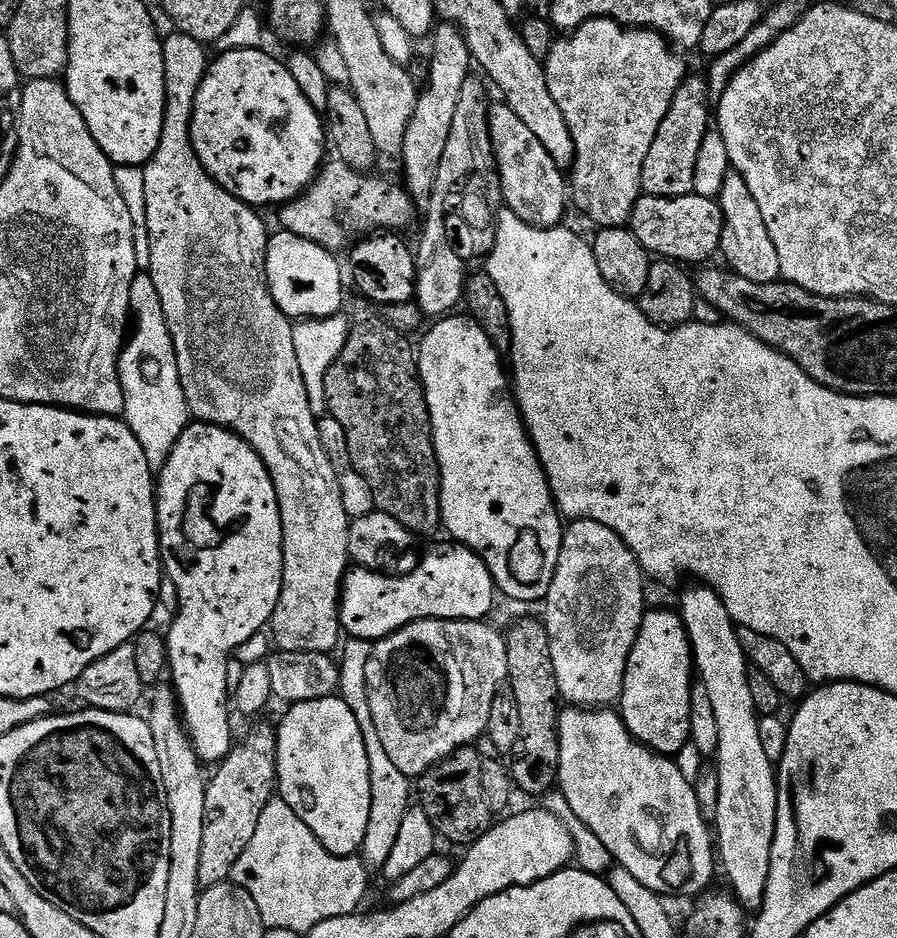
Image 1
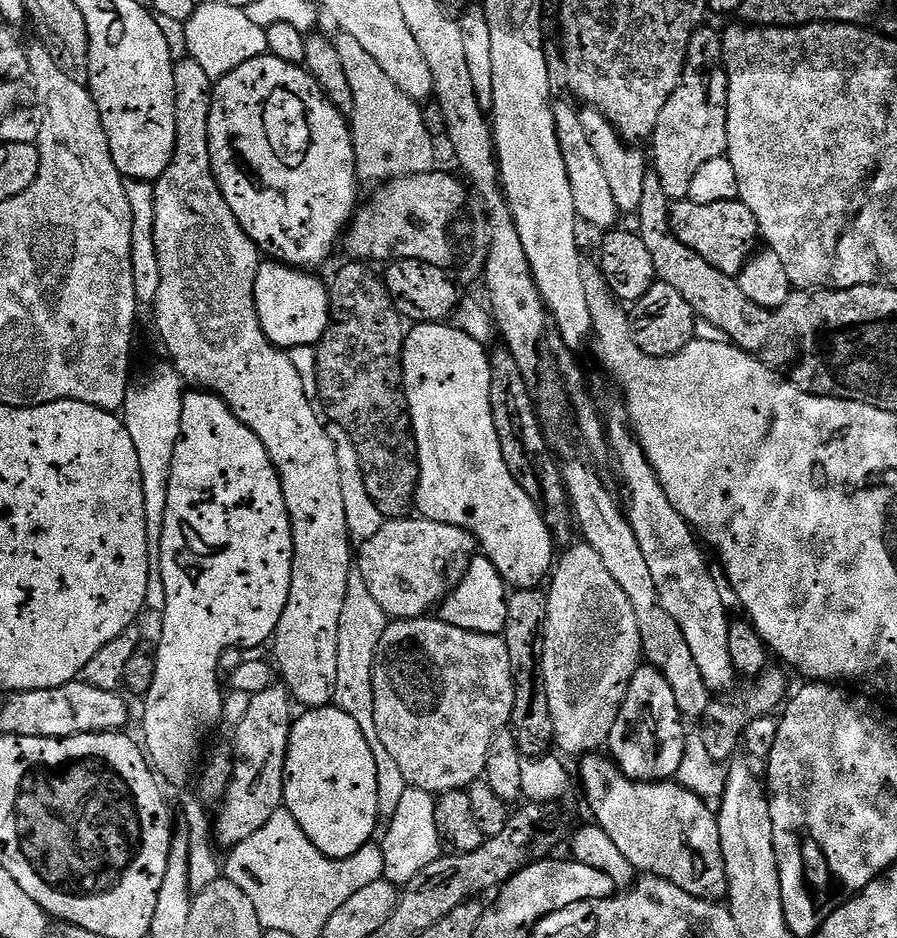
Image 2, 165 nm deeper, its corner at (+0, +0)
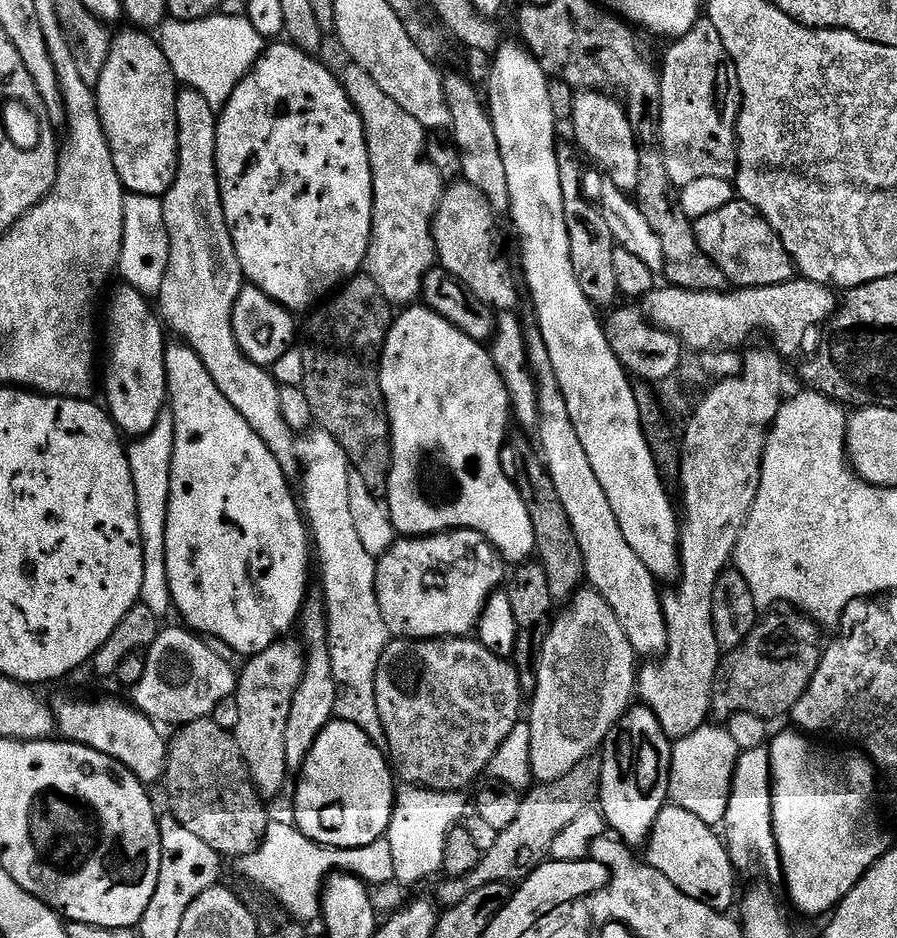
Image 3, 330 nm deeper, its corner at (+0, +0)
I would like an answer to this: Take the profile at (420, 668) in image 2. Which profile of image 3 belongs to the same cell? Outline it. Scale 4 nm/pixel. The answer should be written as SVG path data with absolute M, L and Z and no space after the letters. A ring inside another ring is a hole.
M393 639L378 662L376 701L395 775L399 779L401 776L404 784L433 788L436 792L459 792L467 789L467 784L475 785L485 775L483 772L491 765L494 754L498 754L502 742L506 742L510 730L521 723L520 696L520 675L515 667L505 657L490 654L479 639Z

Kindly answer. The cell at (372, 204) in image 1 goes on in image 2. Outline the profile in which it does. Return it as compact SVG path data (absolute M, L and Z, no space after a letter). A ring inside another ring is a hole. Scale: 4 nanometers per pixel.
M440 171L389 180L377 191L380 193L374 202L365 208L364 205L357 207L342 240L352 255L349 257L360 262L372 262L372 259L383 262L417 260L445 270L451 269L452 240L448 231L456 215L464 208L465 185L459 179L456 181L450 173Z

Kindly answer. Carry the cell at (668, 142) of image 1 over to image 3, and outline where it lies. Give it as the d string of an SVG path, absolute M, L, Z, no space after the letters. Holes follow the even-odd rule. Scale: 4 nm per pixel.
M701 18L686 34L675 37L669 44L672 45L669 46L668 53L664 56L664 68L662 64L662 71L660 72L660 93L662 94L662 102L660 103L660 153L662 153L666 162L666 174L672 185L677 189L690 186L690 182L694 182L698 178L722 178L723 180L735 181L737 166L736 120L740 117L740 83L734 62L730 58L726 46L722 46L722 34L718 34L718 30L714 30L714 22Z

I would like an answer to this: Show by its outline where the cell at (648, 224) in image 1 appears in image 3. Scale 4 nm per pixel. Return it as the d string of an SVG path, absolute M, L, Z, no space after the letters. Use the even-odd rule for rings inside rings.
M734 198L722 210L694 221L698 246L722 270L725 281L736 288L778 286L793 279L794 265L786 246L760 211L744 200Z

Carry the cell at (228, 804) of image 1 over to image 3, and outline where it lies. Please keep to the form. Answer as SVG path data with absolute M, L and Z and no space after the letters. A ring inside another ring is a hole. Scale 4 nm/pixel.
M278 639L266 646L266 650L249 655L248 665L239 669L236 682L235 697L240 709L234 735L257 790L268 802L283 790L290 775L286 762L286 722L290 719L294 690L298 690L298 682L302 682L308 661L303 643L299 639L288 639Z

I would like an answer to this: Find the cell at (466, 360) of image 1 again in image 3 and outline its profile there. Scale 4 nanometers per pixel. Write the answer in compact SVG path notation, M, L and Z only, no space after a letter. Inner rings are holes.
M408 306L401 312L404 313L401 316L399 313L392 321L392 328L384 340L384 353L380 355L382 394L384 404L388 408L388 421L392 427L392 462L388 465L388 490L386 493L386 507L392 519L392 525L404 538L435 536L437 532L451 532L454 528L469 528L486 537L509 565L519 566L531 561L536 550L534 525L530 523L530 514L526 510L526 502L522 502L522 494L518 494L518 490L510 482L508 475L504 473L502 453L505 451L506 437L510 432L508 429L510 409L506 386L502 386L502 378L494 366L491 351L481 341L472 340L466 334L462 334L462 330L458 330L450 322L446 322L426 307Z

